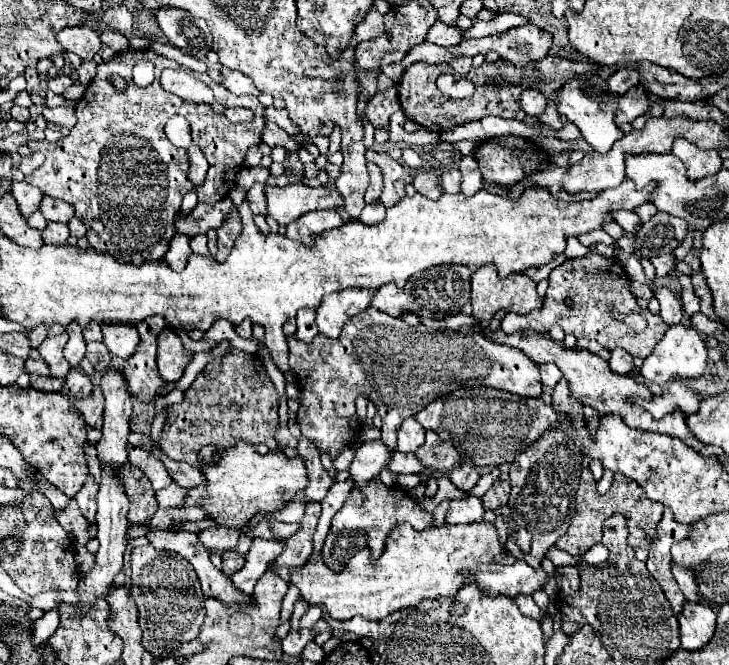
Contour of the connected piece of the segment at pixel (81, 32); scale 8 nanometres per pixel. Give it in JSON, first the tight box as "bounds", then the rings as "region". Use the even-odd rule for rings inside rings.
{"bounds":[57,26,101,60],"region":[[[75,26],[75,28],[63,28],[57,34],[57,40],[61,42],[65,52],[77,54],[81,60],[93,60],[93,56],[101,48],[101,40],[97,32],[89,26]]]}

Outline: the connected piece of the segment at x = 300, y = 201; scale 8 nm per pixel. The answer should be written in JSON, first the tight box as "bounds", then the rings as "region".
{"bounds":[265,182,343,226],"region":[[[301,182],[287,184],[283,188],[265,184],[265,200],[269,216],[273,216],[281,226],[295,222],[299,216],[311,210],[337,208],[343,204],[343,198],[333,184],[325,188],[309,188]]]}

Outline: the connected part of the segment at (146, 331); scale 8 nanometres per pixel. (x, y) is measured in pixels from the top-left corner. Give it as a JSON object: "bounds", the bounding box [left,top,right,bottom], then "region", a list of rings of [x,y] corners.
{"bounds":[125,318,165,404],"region":[[[147,318],[145,322],[137,324],[141,334],[141,346],[133,358],[125,360],[125,378],[129,382],[129,390],[133,392],[137,402],[153,404],[163,398],[161,390],[165,388],[163,378],[159,376],[155,354],[157,354],[157,334],[165,328],[163,318]]]}

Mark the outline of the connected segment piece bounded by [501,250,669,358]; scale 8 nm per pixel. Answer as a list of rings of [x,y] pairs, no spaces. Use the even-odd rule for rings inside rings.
[[[595,250],[588,252],[585,258],[567,259],[565,264],[557,266],[551,272],[548,280],[549,287],[547,296],[543,300],[543,308],[523,316],[515,312],[507,312],[505,318],[501,320],[501,330],[505,334],[515,334],[515,332],[547,334],[551,326],[557,324],[565,330],[565,334],[573,334],[575,338],[595,338],[607,350],[621,346],[633,358],[647,358],[669,328],[659,314],[651,314],[649,310],[643,310],[637,304],[635,296],[629,290],[629,278],[625,270],[617,264],[617,260],[613,260],[611,264],[609,258],[599,256]],[[567,300],[573,304],[567,303]],[[615,312],[617,314],[639,312],[647,320],[647,328],[643,332],[633,332],[623,320],[615,318]]]

